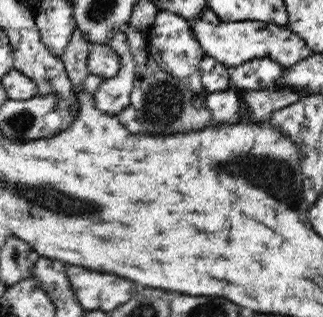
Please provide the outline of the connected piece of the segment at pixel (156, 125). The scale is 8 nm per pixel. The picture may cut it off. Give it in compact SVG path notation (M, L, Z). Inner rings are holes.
M131 25L124 26L123 30L127 34L130 52L136 63L131 106L136 109L143 133L155 136L175 135L201 131L213 125L213 117L206 105L206 93L189 91L180 79L161 70L153 60L153 54L147 50L148 39L145 39L143 30L137 30Z

